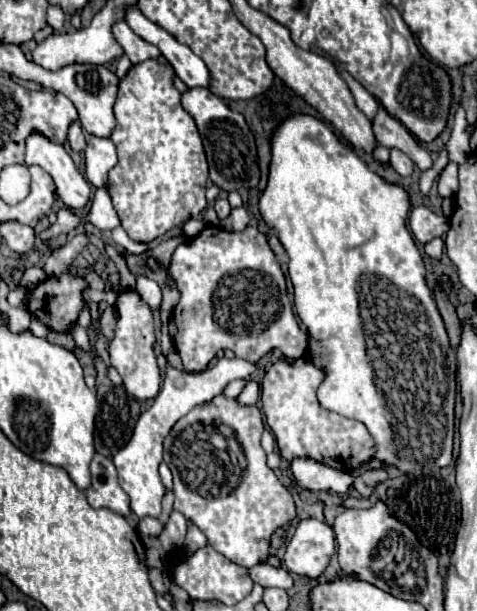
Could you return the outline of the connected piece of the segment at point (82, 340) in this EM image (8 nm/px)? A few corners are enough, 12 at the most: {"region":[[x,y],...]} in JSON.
{"region":[[81,325],[71,329],[71,335],[85,353],[91,351],[89,335]]}

